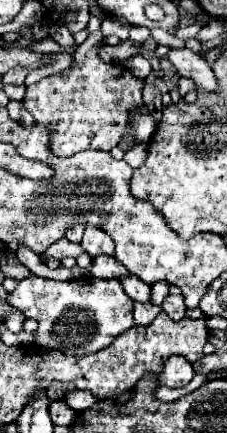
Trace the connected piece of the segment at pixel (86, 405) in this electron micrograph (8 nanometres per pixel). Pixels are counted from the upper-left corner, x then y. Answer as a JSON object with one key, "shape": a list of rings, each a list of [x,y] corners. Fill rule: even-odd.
{"shape":[[[80,389],[66,395],[66,403],[68,403],[74,411],[78,411],[78,413],[90,409],[90,407],[92,407],[94,403],[98,403],[98,401],[100,401],[100,399],[98,399],[96,395],[92,395],[90,391],[80,391]]]}

